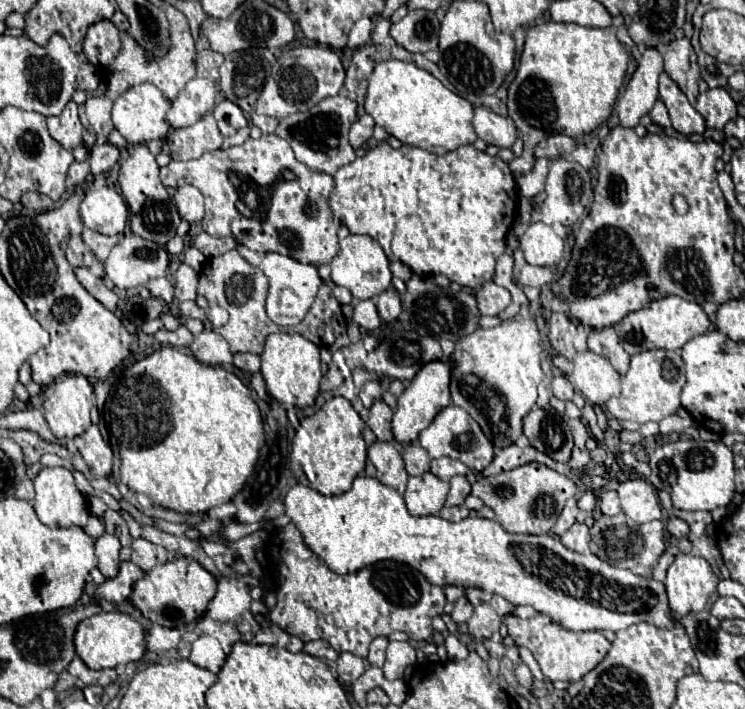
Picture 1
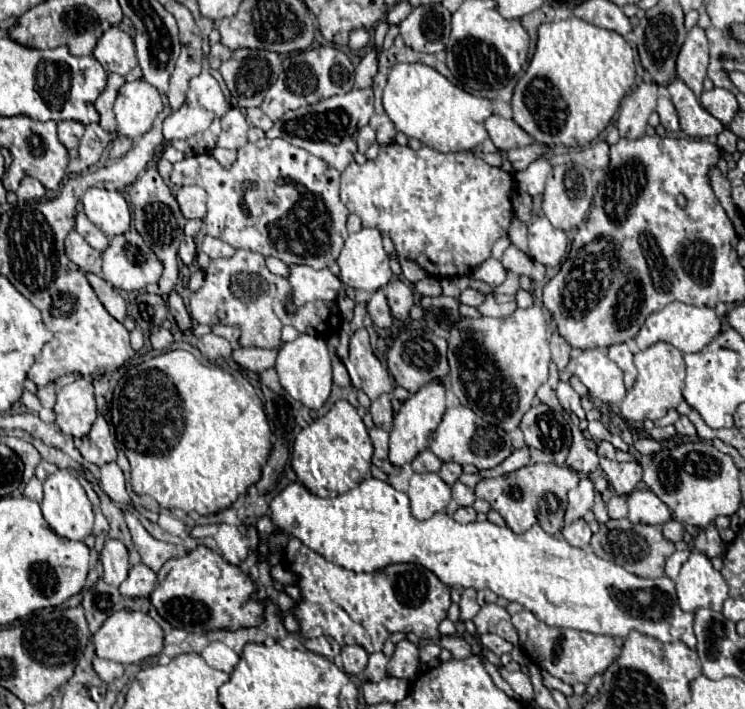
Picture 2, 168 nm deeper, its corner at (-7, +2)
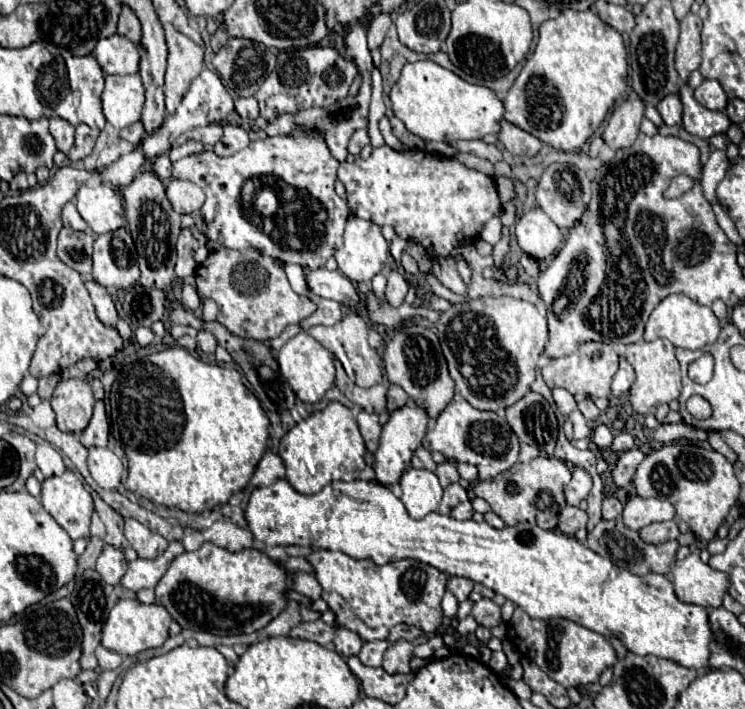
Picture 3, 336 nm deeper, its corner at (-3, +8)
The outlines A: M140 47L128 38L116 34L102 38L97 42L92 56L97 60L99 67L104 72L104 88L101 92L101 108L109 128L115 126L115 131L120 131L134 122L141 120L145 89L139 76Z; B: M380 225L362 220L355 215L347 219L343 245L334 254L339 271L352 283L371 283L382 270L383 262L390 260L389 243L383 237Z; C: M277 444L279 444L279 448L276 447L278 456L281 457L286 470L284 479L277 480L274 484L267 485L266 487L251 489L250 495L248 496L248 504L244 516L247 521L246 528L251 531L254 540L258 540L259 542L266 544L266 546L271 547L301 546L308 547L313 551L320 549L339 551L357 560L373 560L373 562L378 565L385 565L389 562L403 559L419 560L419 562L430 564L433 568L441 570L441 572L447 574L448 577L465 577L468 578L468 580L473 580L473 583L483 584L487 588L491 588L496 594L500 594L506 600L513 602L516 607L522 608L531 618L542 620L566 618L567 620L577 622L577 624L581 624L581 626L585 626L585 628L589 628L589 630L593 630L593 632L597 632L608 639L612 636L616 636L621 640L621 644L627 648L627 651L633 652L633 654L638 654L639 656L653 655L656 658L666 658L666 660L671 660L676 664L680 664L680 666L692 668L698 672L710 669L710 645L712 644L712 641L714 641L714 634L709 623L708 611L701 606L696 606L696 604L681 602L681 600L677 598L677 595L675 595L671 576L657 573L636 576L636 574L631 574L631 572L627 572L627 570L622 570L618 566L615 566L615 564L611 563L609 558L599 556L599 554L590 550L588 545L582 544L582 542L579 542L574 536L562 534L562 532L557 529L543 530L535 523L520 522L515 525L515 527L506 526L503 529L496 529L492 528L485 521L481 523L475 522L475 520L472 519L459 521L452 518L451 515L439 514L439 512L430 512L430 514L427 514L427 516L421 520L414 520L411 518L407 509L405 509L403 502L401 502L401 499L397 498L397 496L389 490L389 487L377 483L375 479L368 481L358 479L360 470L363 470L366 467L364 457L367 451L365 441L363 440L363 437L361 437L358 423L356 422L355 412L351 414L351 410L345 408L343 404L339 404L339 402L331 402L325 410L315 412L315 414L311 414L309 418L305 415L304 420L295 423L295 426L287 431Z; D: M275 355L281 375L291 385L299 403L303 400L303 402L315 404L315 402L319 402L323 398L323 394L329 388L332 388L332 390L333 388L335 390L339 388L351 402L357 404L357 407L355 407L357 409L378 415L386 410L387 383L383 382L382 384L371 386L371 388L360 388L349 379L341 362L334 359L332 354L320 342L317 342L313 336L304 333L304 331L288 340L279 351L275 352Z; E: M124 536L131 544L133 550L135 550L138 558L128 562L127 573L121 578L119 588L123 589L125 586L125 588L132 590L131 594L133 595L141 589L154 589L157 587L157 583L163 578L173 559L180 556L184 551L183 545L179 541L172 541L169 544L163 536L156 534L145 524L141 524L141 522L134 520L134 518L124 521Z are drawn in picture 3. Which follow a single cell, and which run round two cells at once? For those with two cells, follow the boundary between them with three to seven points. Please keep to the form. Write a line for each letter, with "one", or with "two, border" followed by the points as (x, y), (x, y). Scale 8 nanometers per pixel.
A: two, border (137, 73), (120, 74), (104, 75)
B: one
C: two, border (284, 479), (300, 493), (307, 494), (315, 493), (331, 480), (357, 479)
D: two, border (334, 359), (335, 373), (335, 387)
E: two, border (169, 544), (160, 555), (153, 558), (138, 558)

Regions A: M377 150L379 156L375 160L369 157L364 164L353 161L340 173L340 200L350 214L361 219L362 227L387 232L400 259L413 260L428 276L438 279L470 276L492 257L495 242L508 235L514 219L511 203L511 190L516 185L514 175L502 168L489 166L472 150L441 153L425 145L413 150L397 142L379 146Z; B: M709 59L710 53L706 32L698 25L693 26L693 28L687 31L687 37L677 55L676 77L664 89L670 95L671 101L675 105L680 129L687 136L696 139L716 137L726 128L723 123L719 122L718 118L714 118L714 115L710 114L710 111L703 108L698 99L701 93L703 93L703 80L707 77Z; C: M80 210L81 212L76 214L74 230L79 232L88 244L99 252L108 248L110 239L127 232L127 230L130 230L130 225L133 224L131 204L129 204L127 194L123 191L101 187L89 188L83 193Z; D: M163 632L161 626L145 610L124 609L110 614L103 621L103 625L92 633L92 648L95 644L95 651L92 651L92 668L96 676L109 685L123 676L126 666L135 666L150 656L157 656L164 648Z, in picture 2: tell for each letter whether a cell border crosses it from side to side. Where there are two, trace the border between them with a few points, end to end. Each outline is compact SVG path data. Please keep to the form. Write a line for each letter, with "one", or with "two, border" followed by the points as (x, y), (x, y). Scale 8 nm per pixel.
A: one
B: two, border (676, 77), (687, 86), (698, 97)
C: two, border (81, 212), (95, 225), (109, 239)
D: two, border (93, 655), (116, 661), (125, 666)

